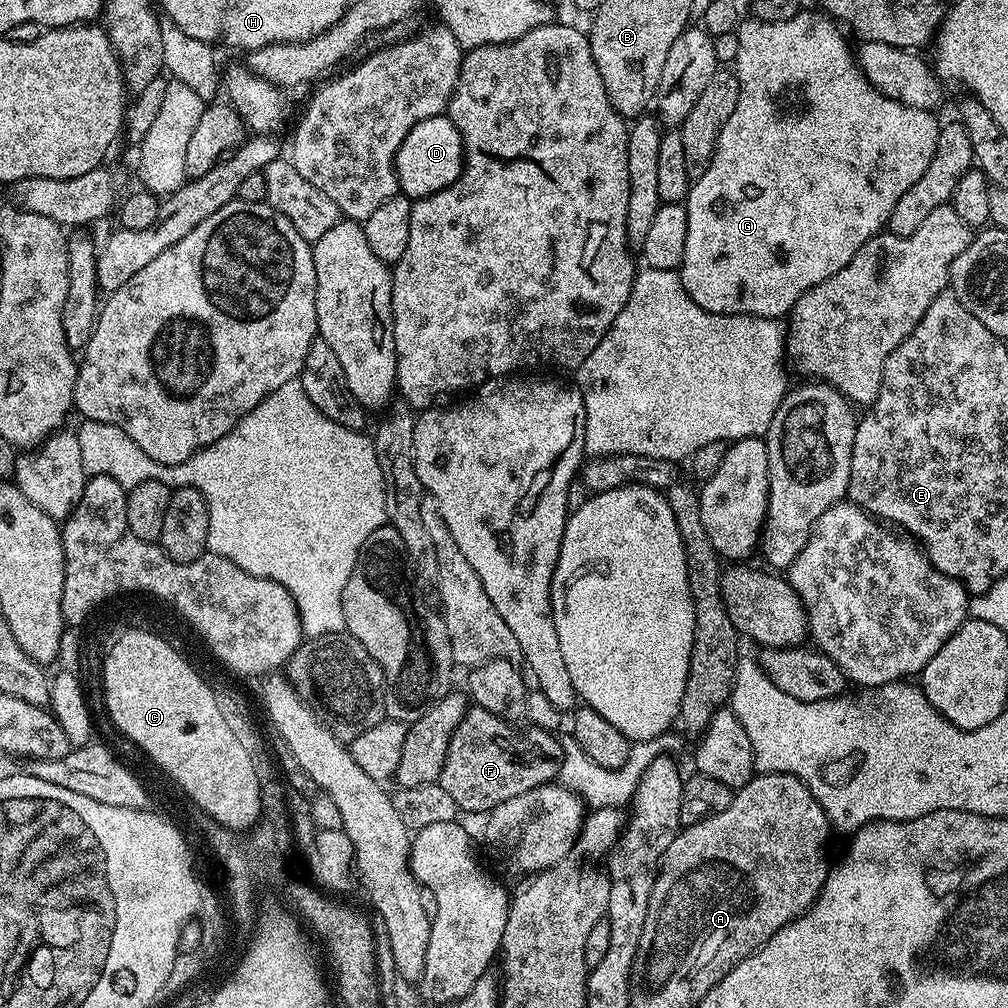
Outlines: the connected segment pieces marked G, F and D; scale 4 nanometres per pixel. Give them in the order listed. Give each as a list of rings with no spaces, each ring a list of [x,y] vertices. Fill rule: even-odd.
[[[800,10],[796,16],[773,24],[748,18],[735,31],[738,54],[734,61],[734,75],[740,87],[738,106],[734,114],[726,118],[718,134],[714,158],[706,174],[691,181],[686,197],[686,254],[682,254],[679,274],[686,294],[690,294],[692,301],[702,310],[723,316],[787,317],[806,290],[838,274],[838,270],[842,270],[842,266],[846,266],[846,262],[850,262],[850,258],[854,258],[854,254],[858,254],[858,250],[862,250],[870,238],[885,231],[894,206],[898,206],[898,198],[902,198],[902,194],[906,194],[906,190],[910,190],[910,186],[914,186],[914,182],[926,174],[926,166],[930,166],[930,158],[934,158],[941,121],[936,121],[933,113],[899,104],[883,96],[861,74],[860,65],[850,48],[848,52],[848,40],[840,30],[841,25],[823,11]]]
[[[469,707],[458,730],[452,732],[444,769],[438,783],[454,798],[457,809],[487,814],[494,806],[510,802],[528,790],[553,783],[560,774],[563,750],[559,739],[540,728],[519,732],[519,727],[490,714],[485,708]]]
[[[446,114],[418,122],[406,134],[396,155],[396,182],[399,191],[415,202],[446,190],[464,173],[464,143],[458,126]]]

